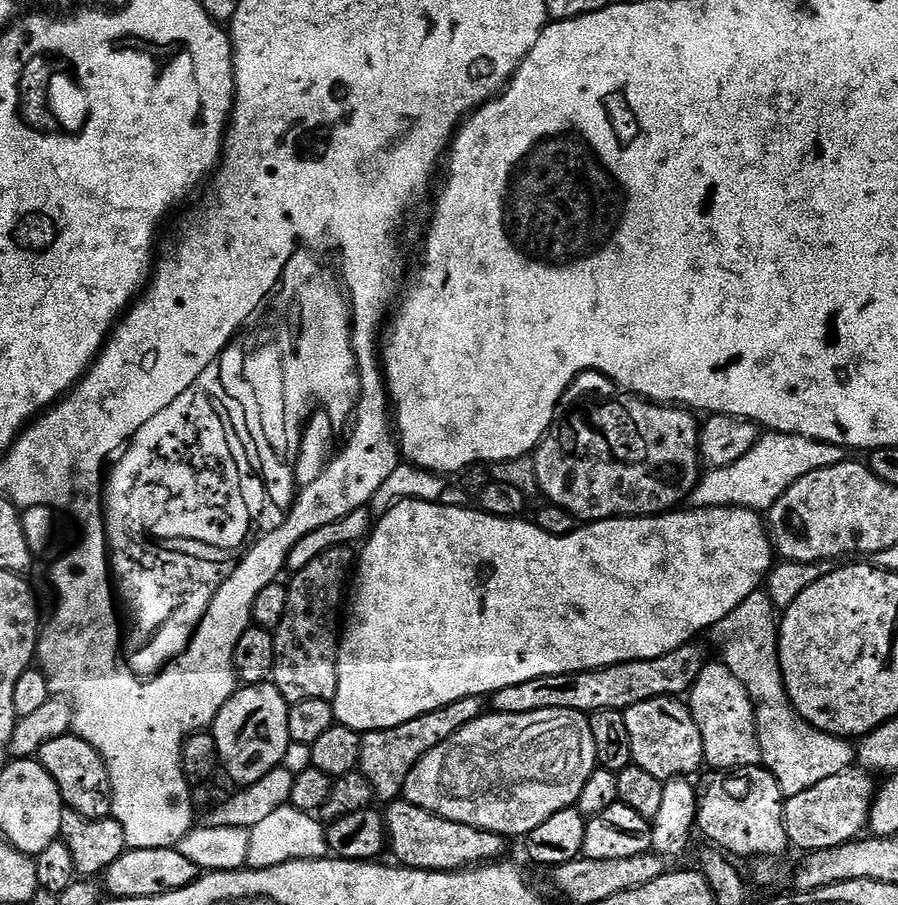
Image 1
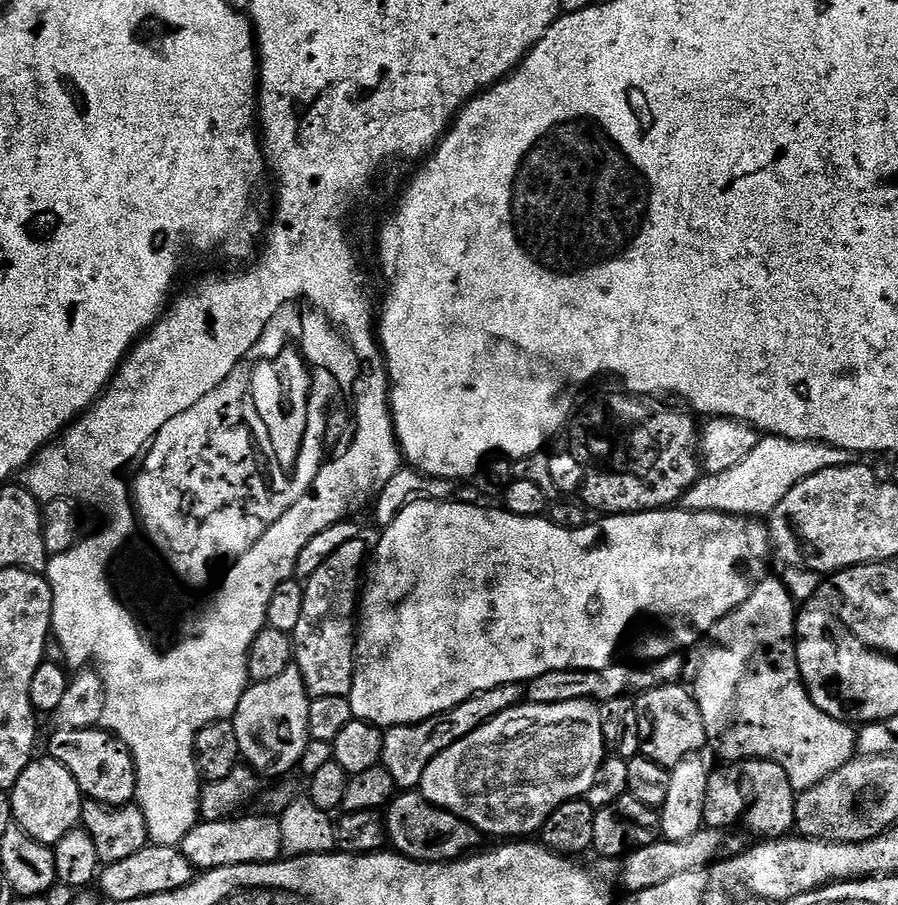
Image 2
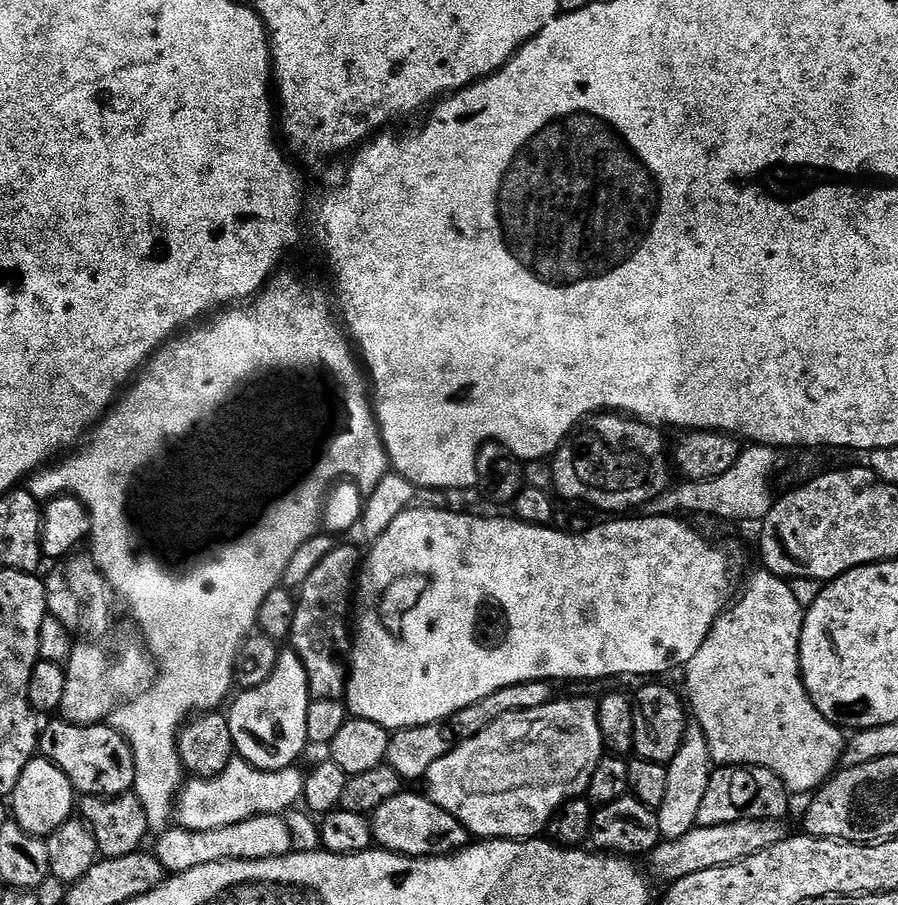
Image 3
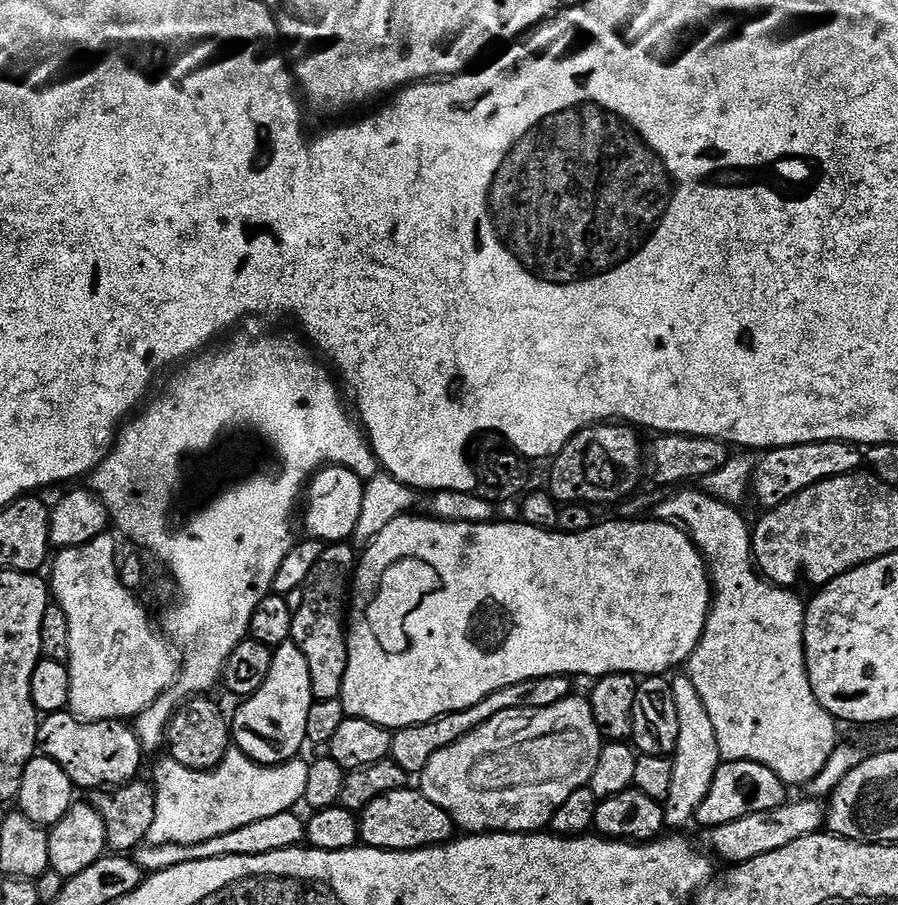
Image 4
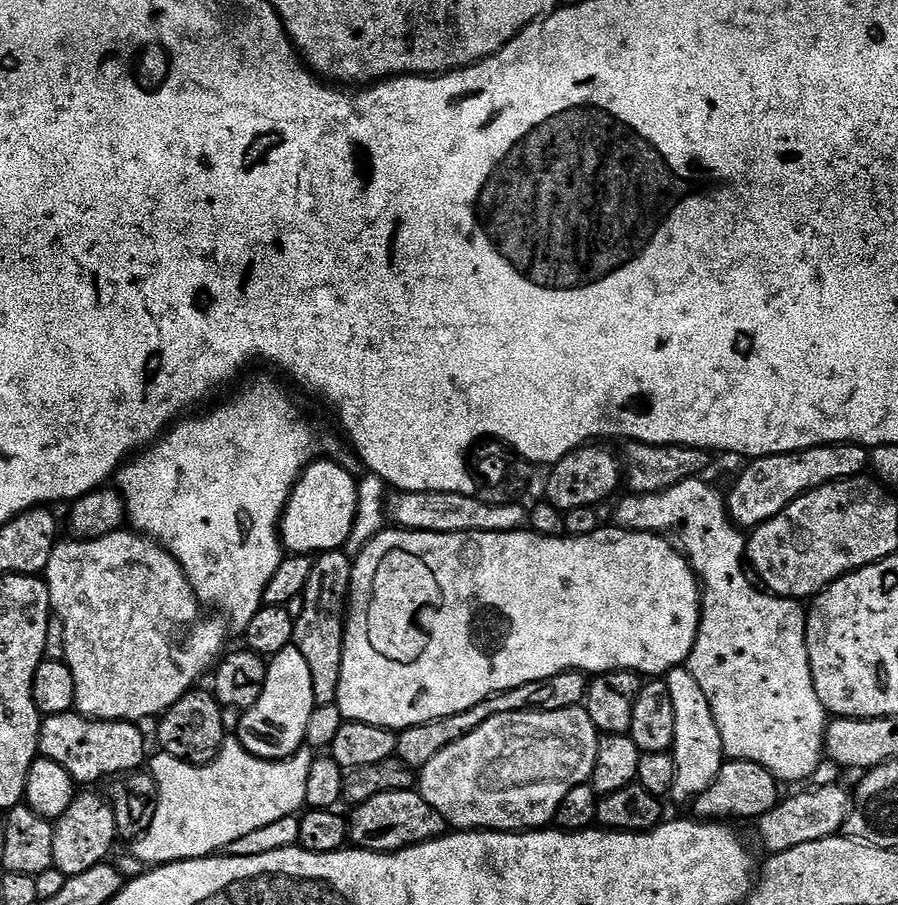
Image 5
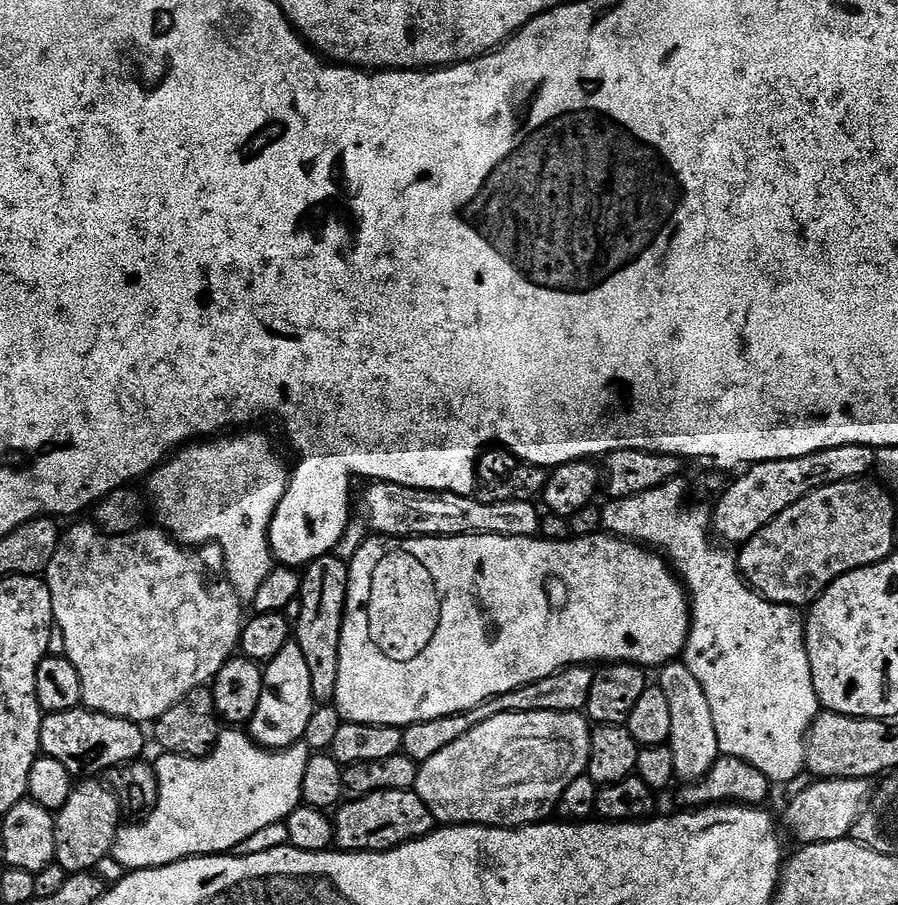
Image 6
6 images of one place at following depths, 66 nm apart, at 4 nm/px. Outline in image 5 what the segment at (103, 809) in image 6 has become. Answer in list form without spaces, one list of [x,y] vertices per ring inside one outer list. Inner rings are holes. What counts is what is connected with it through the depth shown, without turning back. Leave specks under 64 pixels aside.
[[[96,790],[81,791],[70,802],[70,806],[66,806],[66,814],[62,814],[54,822],[54,858],[52,859],[52,867],[62,870],[62,874],[67,877],[82,874],[85,870],[91,870],[93,866],[105,863],[111,857],[108,855],[111,854],[116,840],[118,841],[118,833],[114,822],[114,812],[107,799],[101,793],[99,796]]]

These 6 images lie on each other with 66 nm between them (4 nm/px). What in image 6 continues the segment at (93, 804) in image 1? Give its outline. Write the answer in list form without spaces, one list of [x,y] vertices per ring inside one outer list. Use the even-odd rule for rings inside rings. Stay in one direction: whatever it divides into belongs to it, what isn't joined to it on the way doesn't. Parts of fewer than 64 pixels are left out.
[[[83,706],[69,712],[50,712],[40,721],[40,751],[62,762],[73,778],[96,778],[145,755],[144,732],[140,728],[137,721],[107,716]]]

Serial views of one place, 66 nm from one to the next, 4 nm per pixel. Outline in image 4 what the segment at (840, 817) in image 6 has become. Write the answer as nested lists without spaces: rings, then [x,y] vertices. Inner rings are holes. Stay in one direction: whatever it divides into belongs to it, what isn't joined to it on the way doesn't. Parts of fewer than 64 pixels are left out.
[[[792,798],[774,810],[762,810],[762,814],[746,814],[746,818],[707,829],[707,851],[713,857],[721,856],[729,860],[727,863],[735,866],[754,858],[762,858],[762,854],[770,854],[770,850],[782,850],[782,846],[790,846],[790,842],[798,842],[798,838],[817,835],[826,824],[825,805],[819,800],[799,799]]]

